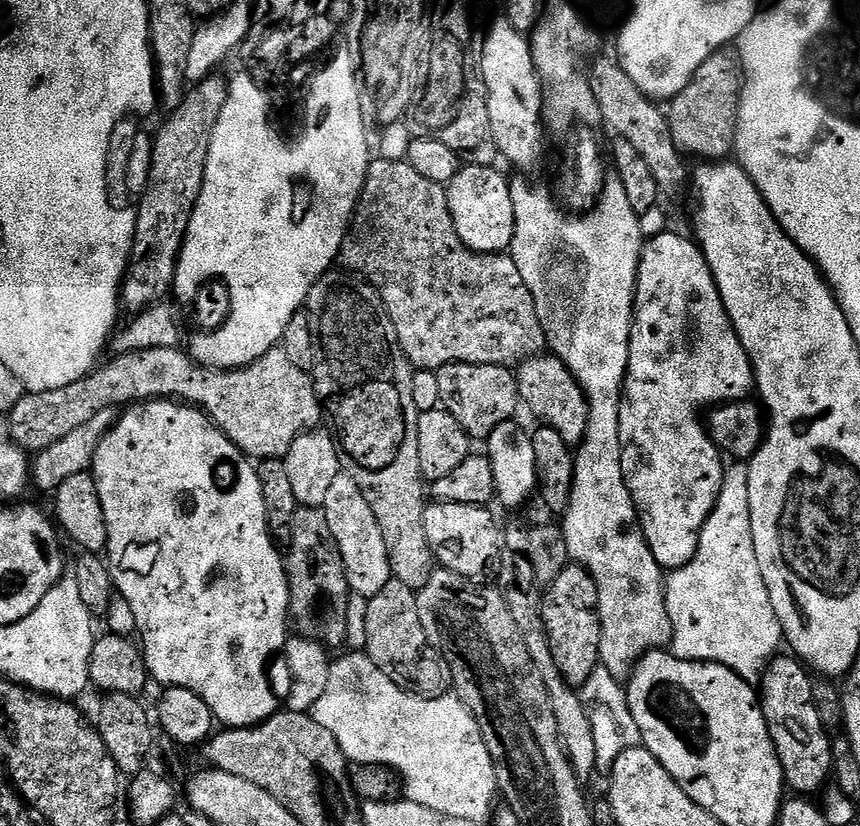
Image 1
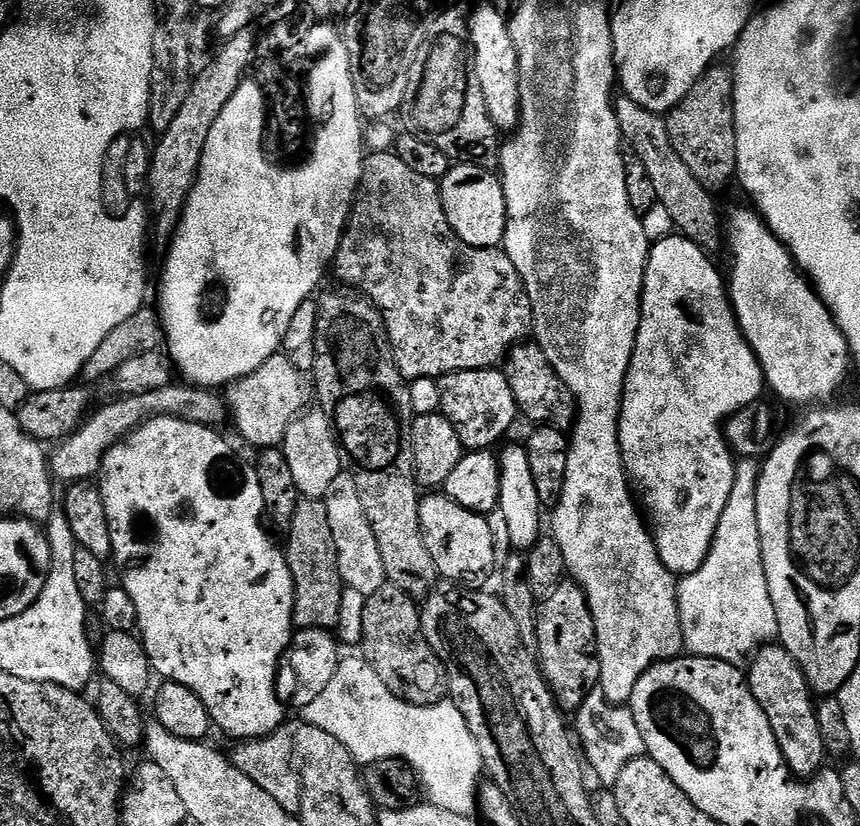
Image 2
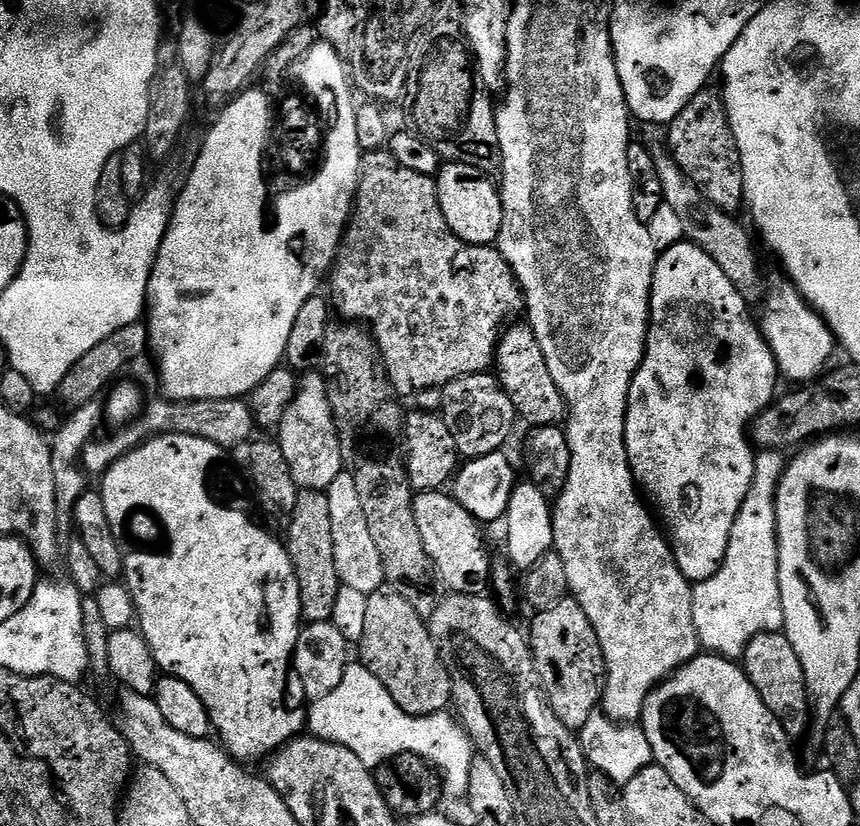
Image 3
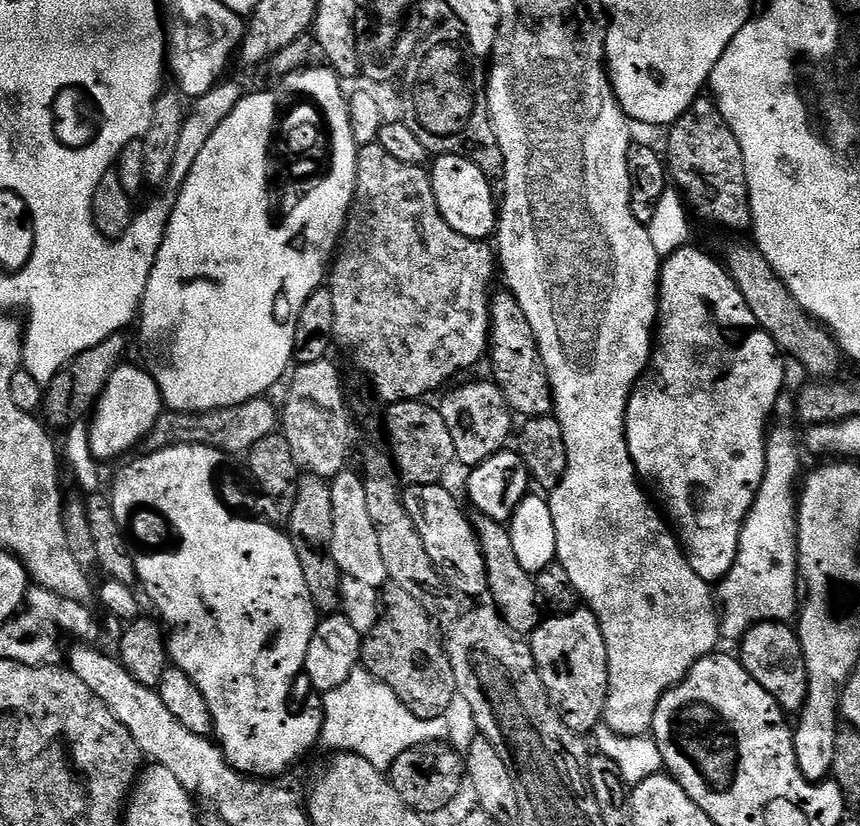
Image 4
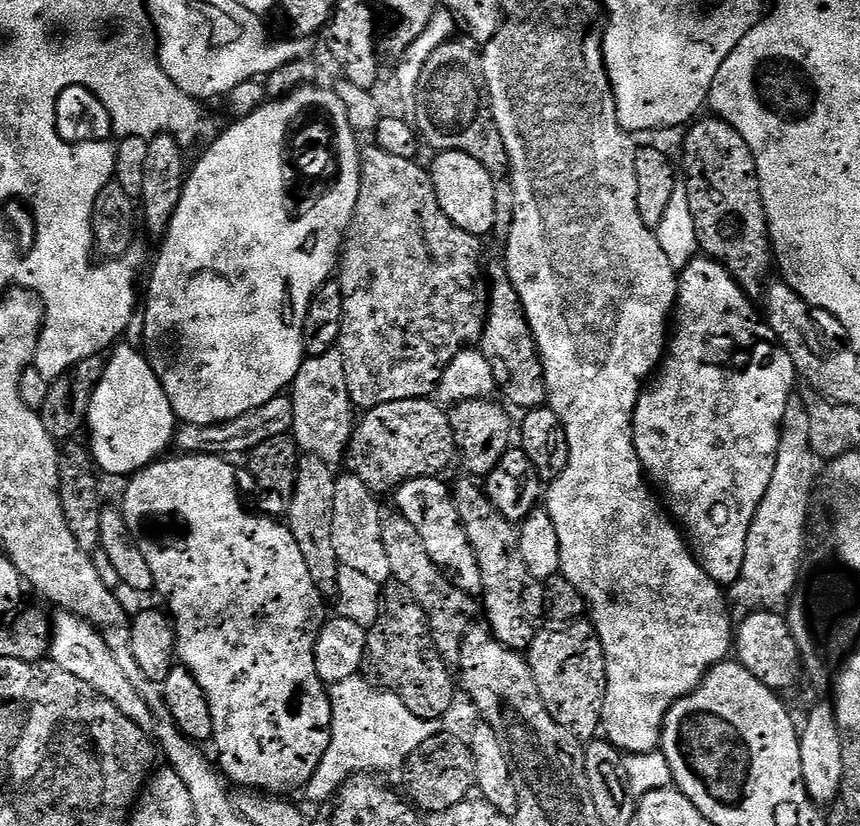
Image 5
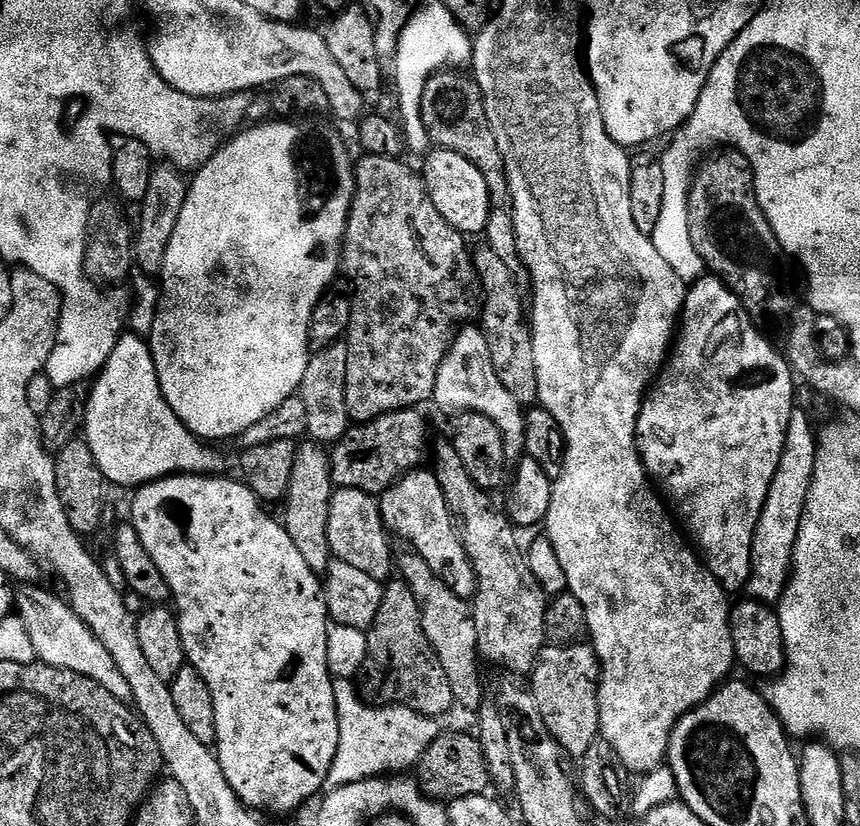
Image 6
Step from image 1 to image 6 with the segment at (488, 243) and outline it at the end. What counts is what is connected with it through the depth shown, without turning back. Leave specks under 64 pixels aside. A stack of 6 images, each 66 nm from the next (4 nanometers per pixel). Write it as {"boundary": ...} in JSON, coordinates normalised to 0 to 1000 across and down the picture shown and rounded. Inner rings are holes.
{"boundary":[[[507,179],[500,184],[491,202],[491,212],[505,249],[509,249],[509,259],[514,259],[514,264],[519,264],[528,278],[538,281],[541,287],[550,288],[557,281],[559,285],[566,277],[572,258],[570,230],[565,225],[565,215],[560,215],[560,206],[556,206],[551,196],[537,191],[537,186],[528,186],[528,182]]]}

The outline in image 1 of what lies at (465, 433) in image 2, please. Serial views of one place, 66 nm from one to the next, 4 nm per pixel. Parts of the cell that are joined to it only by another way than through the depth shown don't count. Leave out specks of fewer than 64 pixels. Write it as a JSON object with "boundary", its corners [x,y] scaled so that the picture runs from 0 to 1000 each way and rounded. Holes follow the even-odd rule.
{"boundary":[[[520,441],[506,449],[509,460],[510,493],[522,499],[542,521],[550,534],[566,534],[579,516],[597,507],[601,501],[600,494],[606,493],[605,473],[600,461],[599,449],[594,444],[556,443],[555,441]]]}

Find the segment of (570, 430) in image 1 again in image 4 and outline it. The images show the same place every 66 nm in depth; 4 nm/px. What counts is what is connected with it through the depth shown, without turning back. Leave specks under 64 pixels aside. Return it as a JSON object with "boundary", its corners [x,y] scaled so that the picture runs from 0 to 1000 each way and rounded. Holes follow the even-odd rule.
{"boundary":[[[590,351],[572,358],[572,401],[565,427],[566,439],[572,439],[571,459],[584,472],[591,493],[605,506],[643,502],[642,469],[637,450],[628,432],[628,420],[616,400],[616,389],[607,380],[607,370]]]}

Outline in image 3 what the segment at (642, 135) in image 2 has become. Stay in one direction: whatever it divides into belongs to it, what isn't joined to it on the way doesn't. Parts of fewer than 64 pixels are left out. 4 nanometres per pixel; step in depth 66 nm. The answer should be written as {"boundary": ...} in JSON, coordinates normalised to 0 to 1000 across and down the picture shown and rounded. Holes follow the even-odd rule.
{"boundary":[[[769,179],[757,180],[760,206],[765,206],[765,220],[770,220],[770,235],[776,255],[779,254],[786,260],[786,266],[795,280],[794,289],[821,303],[821,308],[826,308],[826,312],[830,312],[830,317],[840,322],[840,332],[844,332],[844,337],[853,341],[858,356],[863,356],[865,363],[883,364],[886,358],[884,320],[879,316],[879,300],[874,297],[869,278],[856,268],[855,260],[841,257],[838,252],[824,245],[816,235],[816,230],[812,230],[812,225],[807,225],[807,220],[798,215],[798,211],[781,190],[780,183]]]}

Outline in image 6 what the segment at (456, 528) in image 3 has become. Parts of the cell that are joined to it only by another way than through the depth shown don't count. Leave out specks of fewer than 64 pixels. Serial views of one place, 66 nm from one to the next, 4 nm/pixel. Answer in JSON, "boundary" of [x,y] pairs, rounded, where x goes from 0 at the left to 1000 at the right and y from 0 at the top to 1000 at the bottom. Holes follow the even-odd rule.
{"boundary":[[[485,569],[483,571],[473,571],[470,577],[462,581],[456,590],[450,591],[441,602],[440,609],[442,621],[447,628],[448,640],[452,645],[466,649],[470,654],[476,654],[478,667],[485,668],[495,680],[495,685],[500,685],[500,690],[505,690],[505,695],[509,700],[514,700],[514,705],[519,705],[519,709],[523,709],[523,714],[528,714],[528,719],[533,719],[533,724],[549,729],[553,725],[553,696],[549,689],[547,676],[542,671],[542,666],[537,661],[535,649],[530,645],[530,636],[526,632],[526,623],[519,613],[519,603],[514,598],[514,588],[509,588],[509,579],[506,570]]]}

